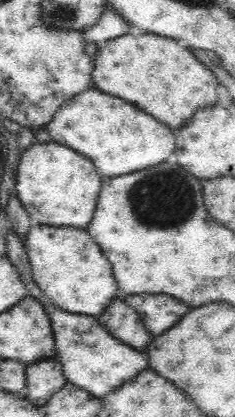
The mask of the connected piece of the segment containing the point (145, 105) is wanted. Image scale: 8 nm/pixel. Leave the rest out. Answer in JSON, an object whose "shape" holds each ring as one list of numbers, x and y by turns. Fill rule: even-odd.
{"shape":[[125,34,105,42,94,57,92,86,103,93,120,97,137,106,149,116,165,123,173,133,177,133,197,113,198,109,212,108,217,104,218,80,191,52,179,41,164,38,157,34,131,36]]}

